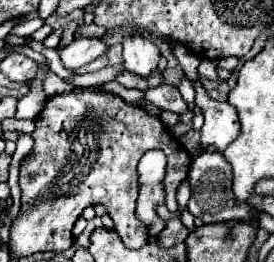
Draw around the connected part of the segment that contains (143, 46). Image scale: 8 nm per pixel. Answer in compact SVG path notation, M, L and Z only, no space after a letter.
M131 36L127 40L123 40L123 66L125 70L141 76L141 78L149 78L151 72L157 70L159 64L159 48L141 38L141 36Z

